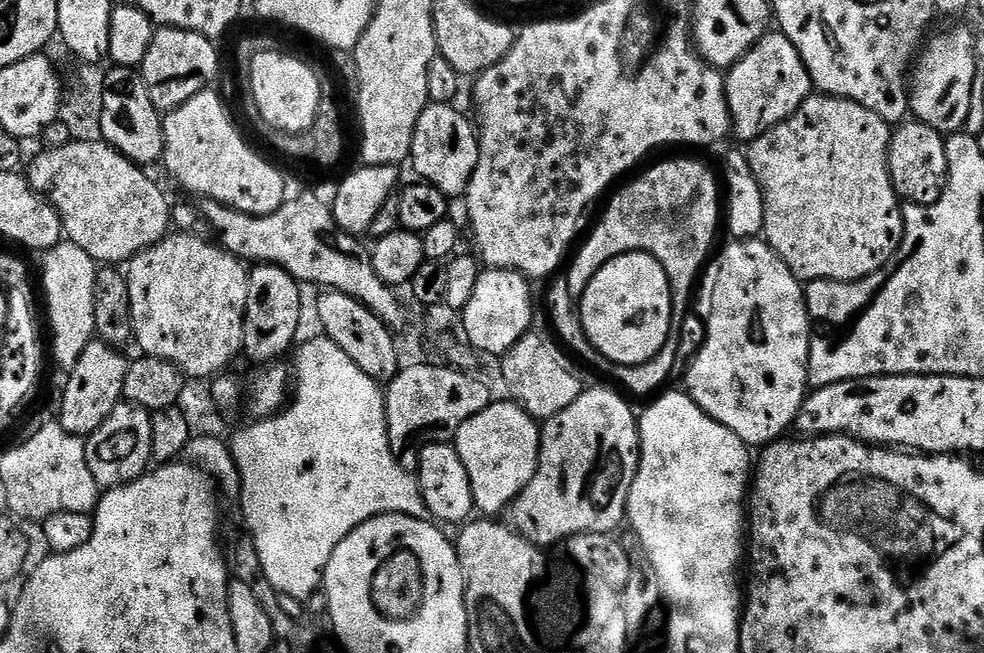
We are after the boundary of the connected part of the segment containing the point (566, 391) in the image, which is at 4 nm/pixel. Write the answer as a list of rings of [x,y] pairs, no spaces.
[[[529,330],[509,352],[504,353],[504,365],[500,368],[504,384],[512,395],[509,397],[538,422],[554,418],[554,414],[562,414],[562,410],[571,406],[586,387],[586,381],[576,369],[576,360],[552,336],[551,338],[539,336],[536,330]]]

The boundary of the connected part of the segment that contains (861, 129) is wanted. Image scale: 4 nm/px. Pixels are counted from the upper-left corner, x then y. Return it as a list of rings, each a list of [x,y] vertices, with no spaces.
[[[813,94],[789,120],[782,121],[747,145],[746,155],[752,173],[756,175],[756,181],[760,184],[764,195],[763,239],[780,255],[782,262],[790,266],[790,270],[801,282],[839,280],[842,283],[849,283],[852,280],[866,279],[879,268],[885,268],[892,255],[900,249],[900,244],[904,241],[904,209],[900,197],[894,190],[888,169],[888,147],[892,144],[892,134],[893,129],[888,121],[874,114],[874,110],[853,100],[843,100],[840,96]]]

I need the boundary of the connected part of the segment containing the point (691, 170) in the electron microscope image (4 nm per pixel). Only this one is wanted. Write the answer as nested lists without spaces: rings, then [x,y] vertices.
[[[668,160],[665,164],[656,164],[609,202],[588,241],[575,249],[568,271],[566,268],[569,293],[575,298],[583,296],[594,274],[598,274],[606,262],[627,252],[649,252],[668,275],[672,287],[672,326],[680,330],[688,316],[688,295],[695,290],[696,279],[708,255],[709,260],[713,255],[712,243],[719,228],[721,231],[722,188],[717,173],[715,176],[696,160]]]

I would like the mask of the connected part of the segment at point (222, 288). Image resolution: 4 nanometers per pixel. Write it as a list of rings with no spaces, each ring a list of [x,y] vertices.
[[[175,232],[127,261],[134,344],[141,348],[139,351],[143,355],[175,365],[185,377],[192,379],[193,376],[196,380],[204,380],[207,376],[216,378],[228,370],[236,355],[239,357],[244,351],[244,319],[250,272],[245,261],[231,252],[225,252],[219,243],[191,236],[188,232]]]

